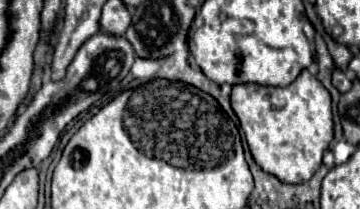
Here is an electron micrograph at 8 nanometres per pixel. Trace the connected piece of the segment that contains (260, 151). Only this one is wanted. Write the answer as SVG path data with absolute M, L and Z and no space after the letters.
M303 70L285 88L233 86L231 108L241 122L251 156L261 170L285 184L307 182L317 172L323 152L333 140L333 110L331 94L309 70Z

